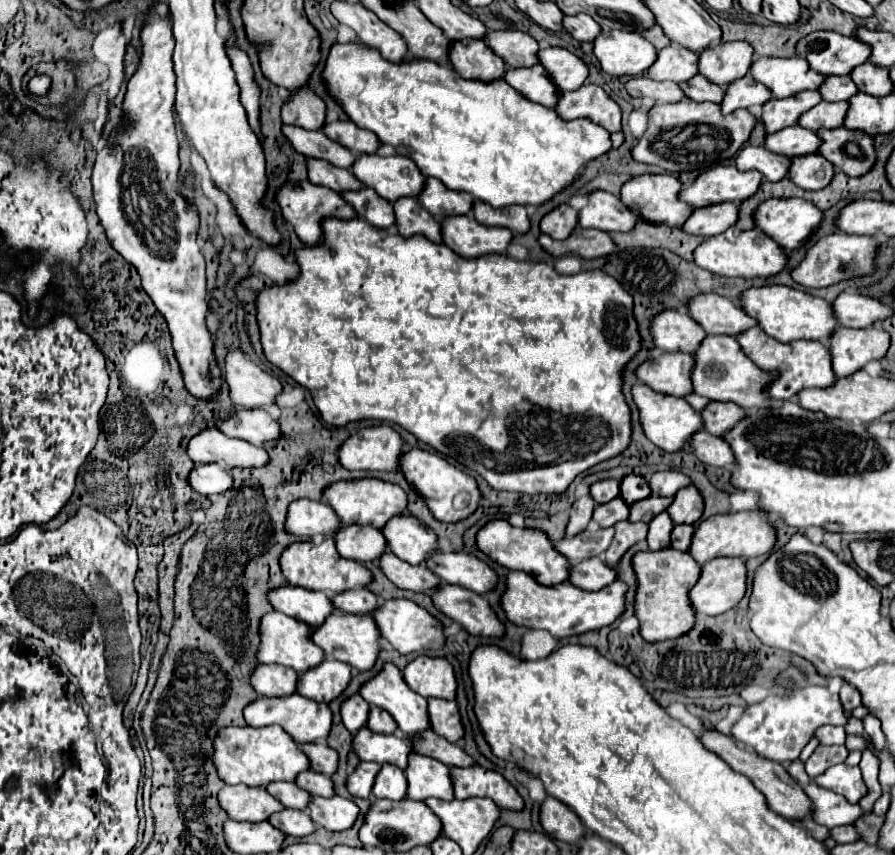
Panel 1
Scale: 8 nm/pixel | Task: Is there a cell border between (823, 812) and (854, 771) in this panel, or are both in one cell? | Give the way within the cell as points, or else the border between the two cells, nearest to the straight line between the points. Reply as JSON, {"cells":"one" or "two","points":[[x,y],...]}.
{"cells":"two","points":[[813,780],[816,781],[818,786],[844,796],[852,804],[859,803]]}

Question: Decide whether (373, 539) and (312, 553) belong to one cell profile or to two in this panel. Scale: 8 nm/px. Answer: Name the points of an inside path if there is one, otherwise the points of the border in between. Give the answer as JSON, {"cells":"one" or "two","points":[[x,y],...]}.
{"cells":"two","points":[[333,537],[336,543],[336,548],[338,549],[338,554],[341,554],[343,557],[346,557],[347,559],[357,560],[358,562],[364,563]]}

